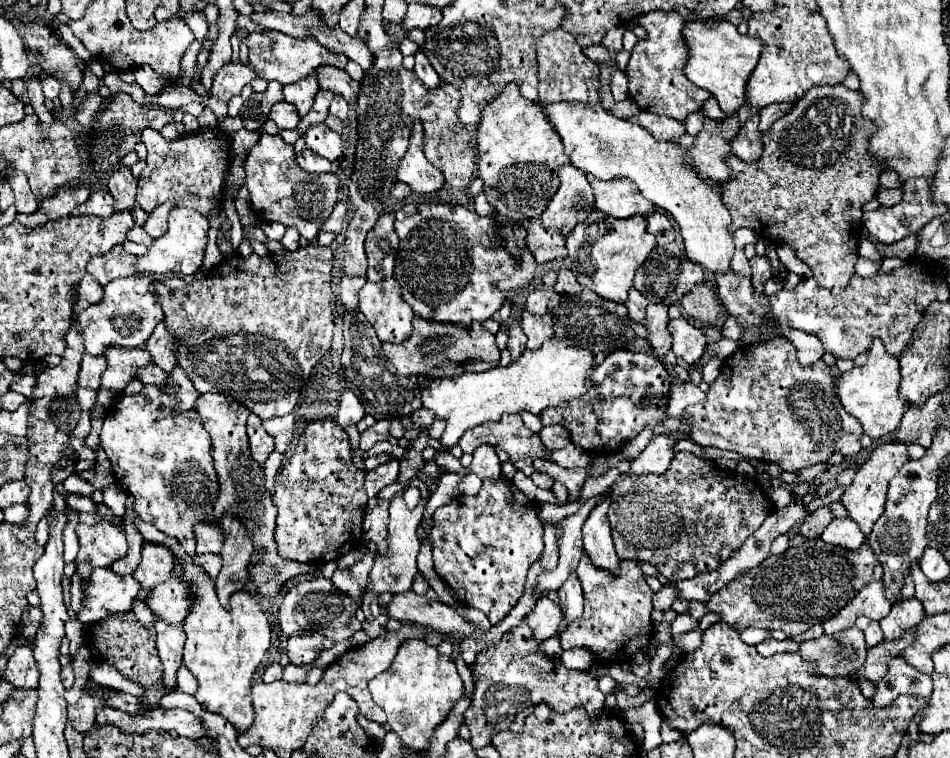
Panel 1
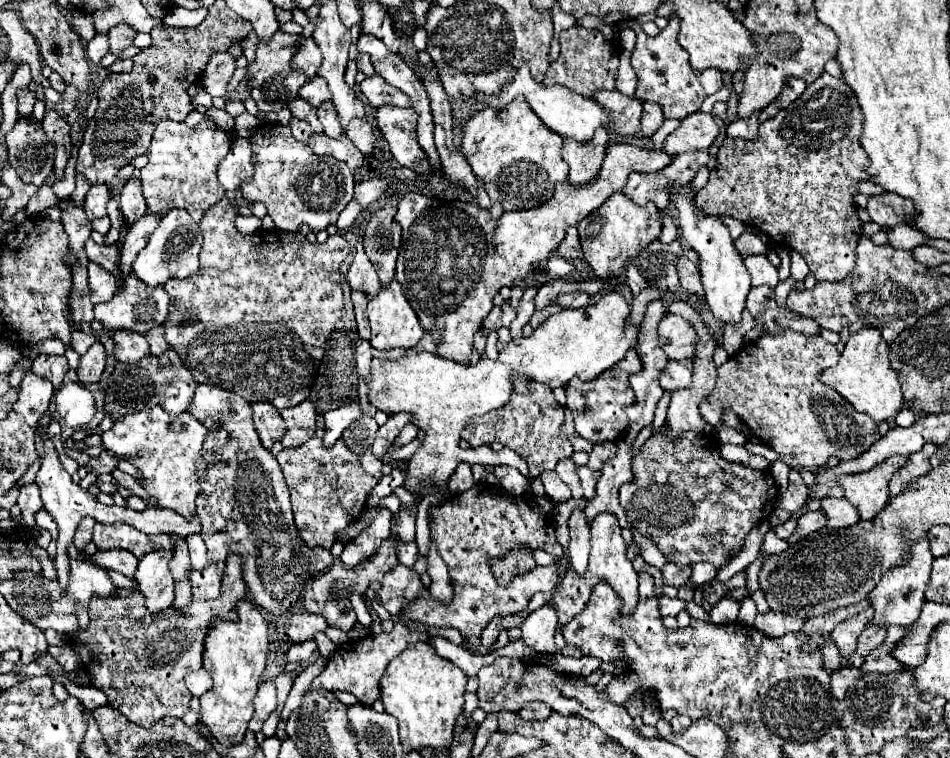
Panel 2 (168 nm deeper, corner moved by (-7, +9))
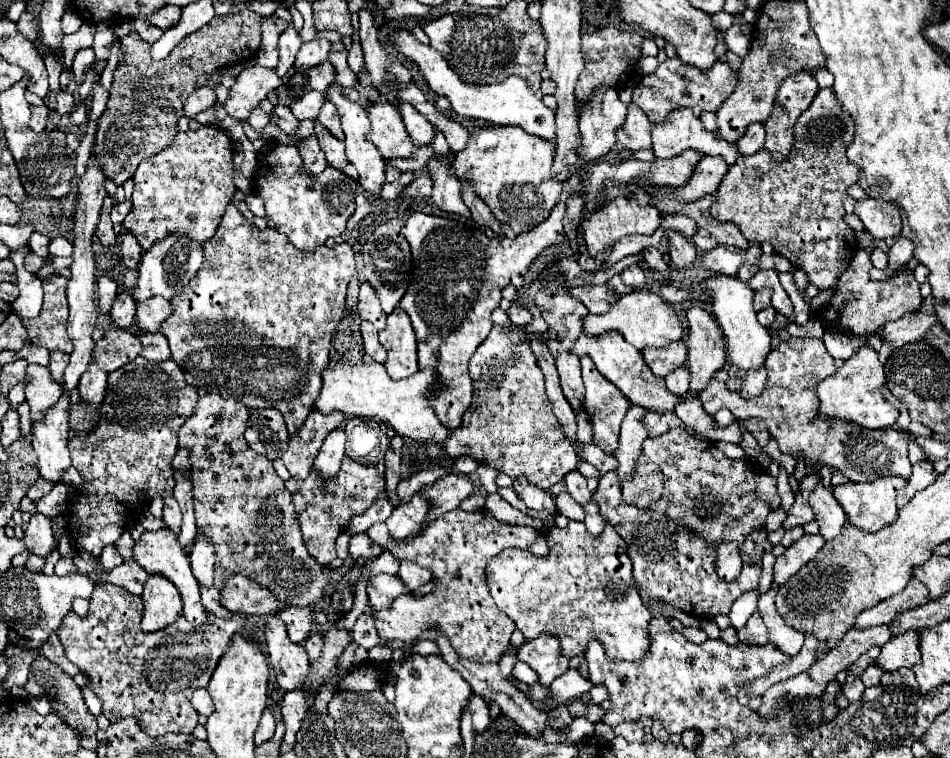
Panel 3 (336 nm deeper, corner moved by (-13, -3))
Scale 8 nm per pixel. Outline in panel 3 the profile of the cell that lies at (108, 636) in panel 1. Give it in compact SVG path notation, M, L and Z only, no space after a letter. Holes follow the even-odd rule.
M99 583L91 597L91 609L87 619L81 619L71 611L63 619L63 625L57 635L61 639L67 659L75 663L83 673L87 673L89 685L103 701L103 715L111 723L123 721L127 717L135 717L139 721L139 727L147 735L153 737L161 737L165 733L189 735L197 727L197 717L199 717L199 713L195 713L191 705L191 695L195 689L205 687L209 683L215 665L219 663L219 657L231 645L233 635L243 629L247 615L231 613L229 617L215 617L213 613L207 613L207 617L211 617L207 625L191 625L181 615L175 621L175 625L169 625L159 633L143 633L143 629L139 629L141 617L143 617L143 601L139 595L133 595L127 589L111 583Z

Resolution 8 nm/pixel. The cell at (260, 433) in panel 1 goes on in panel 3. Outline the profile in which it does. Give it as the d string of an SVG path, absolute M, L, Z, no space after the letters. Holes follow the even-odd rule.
M251 409L245 439L253 451L275 461L289 443L283 415L277 409Z

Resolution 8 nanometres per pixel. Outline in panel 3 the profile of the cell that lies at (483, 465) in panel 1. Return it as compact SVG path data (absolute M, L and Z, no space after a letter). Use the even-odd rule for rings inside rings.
M525 477L515 479L513 491L517 493L519 499L523 499L523 503L525 503L529 509L537 509L537 511L545 509L545 511L551 511L551 513L557 511L557 509L555 509L555 499L553 499L553 495L551 495L549 491L543 491L543 489L531 485Z

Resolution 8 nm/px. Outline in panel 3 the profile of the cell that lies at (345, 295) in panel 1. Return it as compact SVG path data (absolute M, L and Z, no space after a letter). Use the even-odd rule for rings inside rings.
M361 321L361 335L363 335L365 353L371 355L377 363L385 363L387 353L385 353L385 349L379 345L379 341L377 341L377 329L375 329L369 321Z

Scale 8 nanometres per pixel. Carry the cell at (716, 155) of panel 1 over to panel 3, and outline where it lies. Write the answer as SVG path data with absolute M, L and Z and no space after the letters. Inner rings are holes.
M677 109L667 123L653 127L653 153L659 159L677 157L687 149L695 149L703 155L721 155L729 165L739 157L737 147L723 141L715 133L705 131L699 117L691 109Z

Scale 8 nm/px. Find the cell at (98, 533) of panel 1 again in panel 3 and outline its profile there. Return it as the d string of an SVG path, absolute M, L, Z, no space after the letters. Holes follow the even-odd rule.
M163 527L159 531L145 531L139 541L135 541L133 545L133 559L147 571L147 573L159 573L163 577L167 577L181 593L181 599L183 599L183 605L185 605L185 617L189 623L193 625L203 625L207 621L205 617L205 607L201 605L201 599L199 599L199 585L197 585L197 579L193 577L191 573L191 565L189 565L189 559L187 555L183 553L181 545L177 543L177 537L175 533L169 529L169 527Z

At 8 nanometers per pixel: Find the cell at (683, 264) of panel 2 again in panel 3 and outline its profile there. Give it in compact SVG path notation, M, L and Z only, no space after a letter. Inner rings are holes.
M677 231L669 233L669 257L671 265L677 267L677 271L693 269L695 259L697 259L697 249Z

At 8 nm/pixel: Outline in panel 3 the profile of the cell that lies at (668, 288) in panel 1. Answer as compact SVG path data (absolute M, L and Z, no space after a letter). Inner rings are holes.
M649 247L649 249L645 249L645 263L647 263L647 267L653 271L653 273L659 273L661 277L667 277L667 279L671 279L671 265L667 265L665 261L663 261L663 255L661 255L661 251L657 249L657 247Z

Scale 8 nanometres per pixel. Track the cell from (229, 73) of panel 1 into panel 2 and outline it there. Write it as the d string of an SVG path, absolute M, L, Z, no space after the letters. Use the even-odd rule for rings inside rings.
M215 53L209 57L203 73L203 89L211 97L223 97L227 93L227 83L235 71L235 59L229 53Z

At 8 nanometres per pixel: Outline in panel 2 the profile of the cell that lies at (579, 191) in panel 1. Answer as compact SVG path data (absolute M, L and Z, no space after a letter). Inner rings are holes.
M597 129L595 137L589 143L563 139L561 155L569 165L569 183L583 185L587 181L593 181L593 177L597 177L601 161L605 157L607 141L609 137L605 129Z

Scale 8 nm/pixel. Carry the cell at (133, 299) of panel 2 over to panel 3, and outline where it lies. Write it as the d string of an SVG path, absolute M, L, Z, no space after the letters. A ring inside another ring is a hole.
M151 297L143 303L137 303L135 313L135 325L143 333L157 333L161 329L161 323L171 315L171 303L163 297Z

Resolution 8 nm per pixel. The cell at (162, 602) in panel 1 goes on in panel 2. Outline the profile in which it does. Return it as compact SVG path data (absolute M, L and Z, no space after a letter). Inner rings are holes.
M225 561L211 563L207 569L193 573L191 571L191 583L193 583L193 597L201 599L215 599L219 595L219 585L225 575Z

